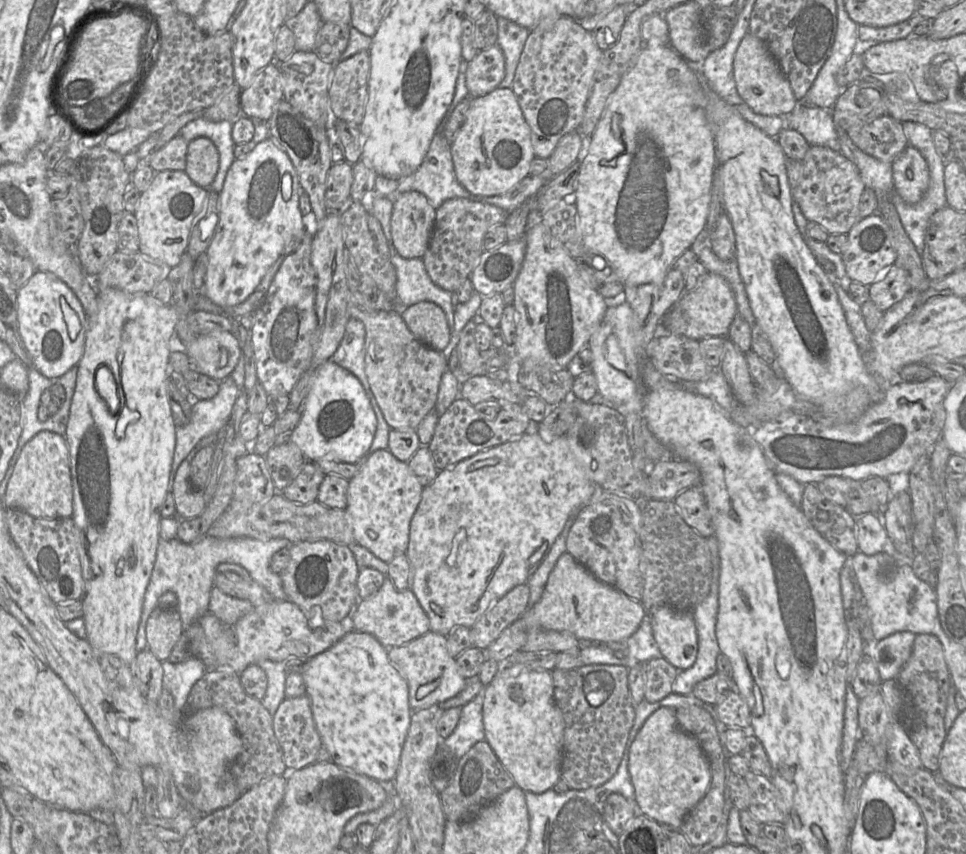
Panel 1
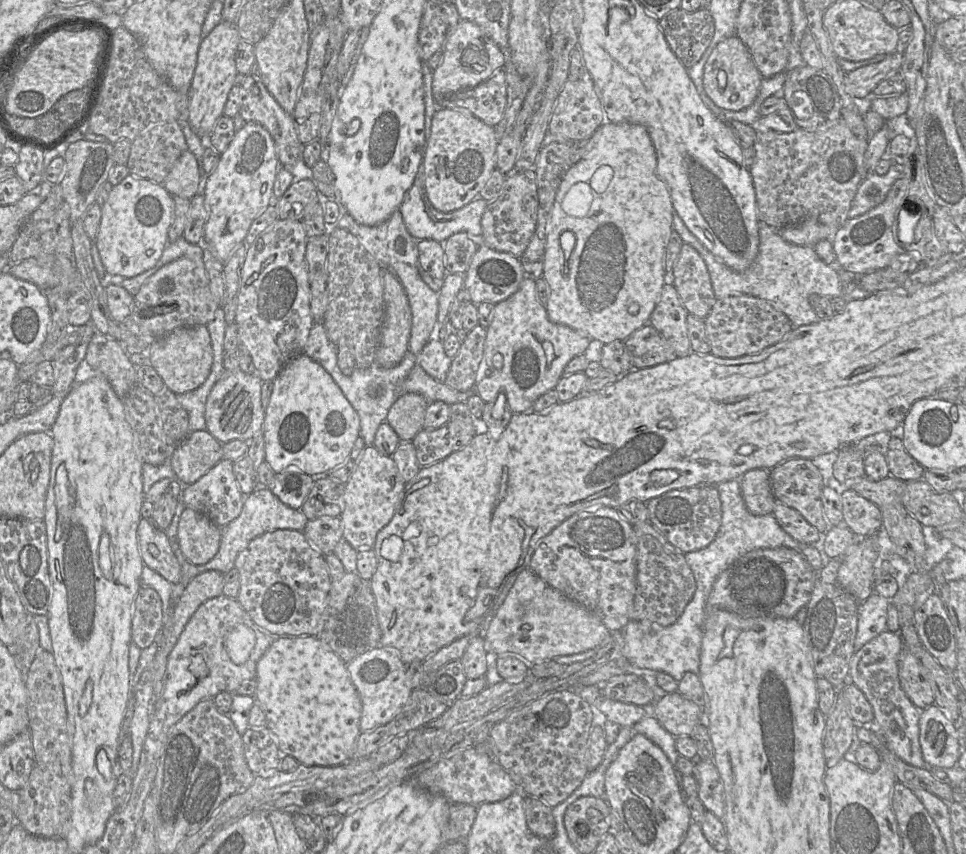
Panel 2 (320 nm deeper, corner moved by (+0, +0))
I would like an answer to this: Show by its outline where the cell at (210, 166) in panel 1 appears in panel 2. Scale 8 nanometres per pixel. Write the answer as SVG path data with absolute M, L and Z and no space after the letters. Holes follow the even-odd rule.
M184 151L163 182L163 186L172 196L191 199L198 194L201 170L195 155Z

